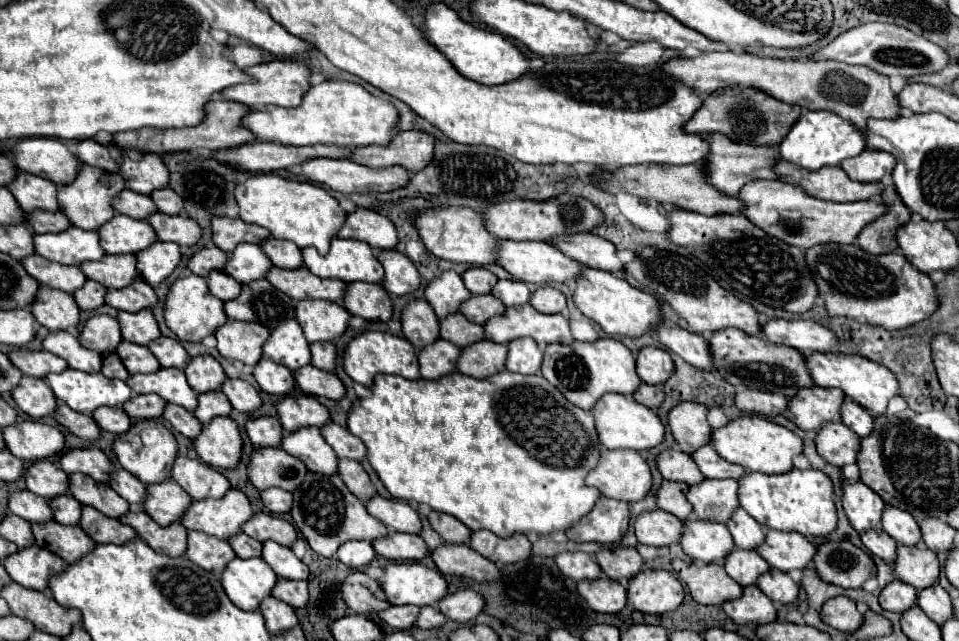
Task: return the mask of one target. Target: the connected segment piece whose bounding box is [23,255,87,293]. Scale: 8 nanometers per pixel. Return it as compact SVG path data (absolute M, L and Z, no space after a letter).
M33 255L27 257L23 261L25 271L35 277L43 287L53 287L53 289L61 289L65 293L73 293L77 289L81 289L81 285L85 285L87 277L85 273L81 273L79 267L65 267L65 265L57 265L53 261L45 261L41 255Z

